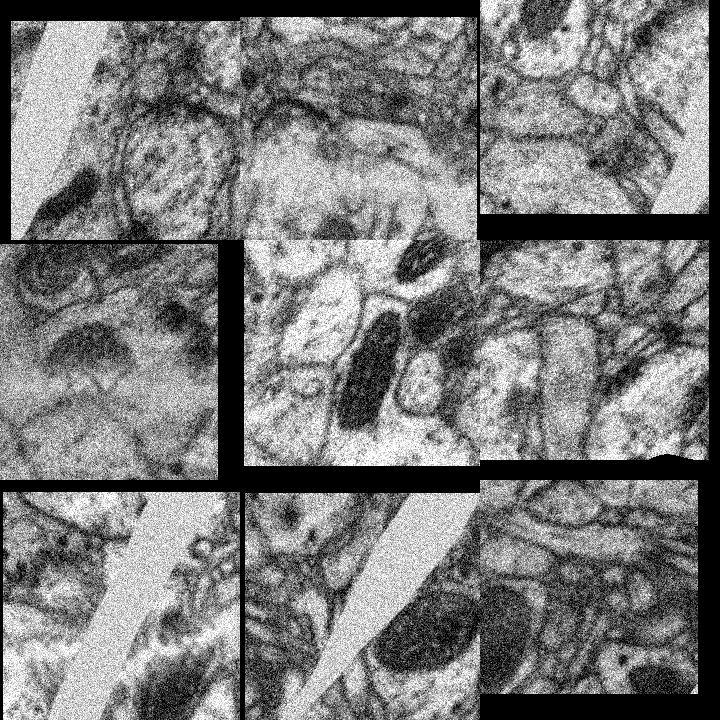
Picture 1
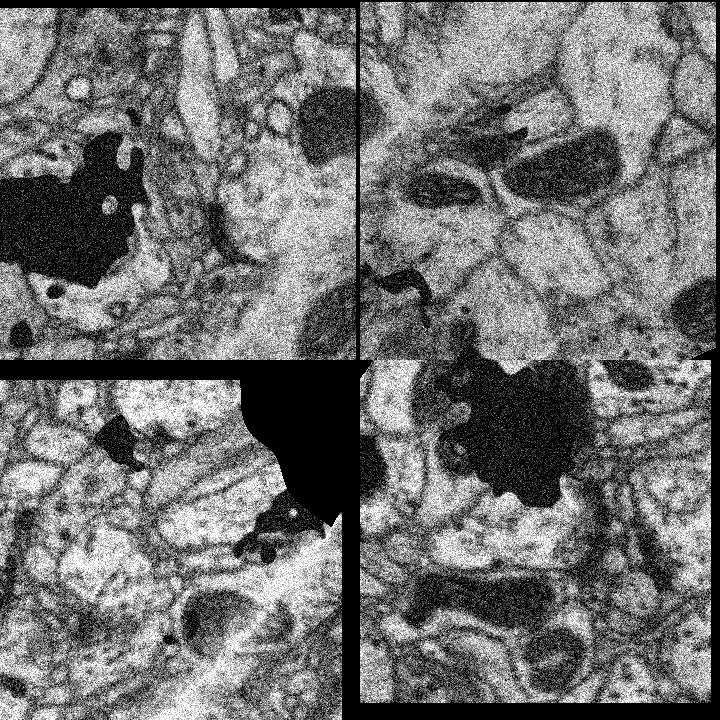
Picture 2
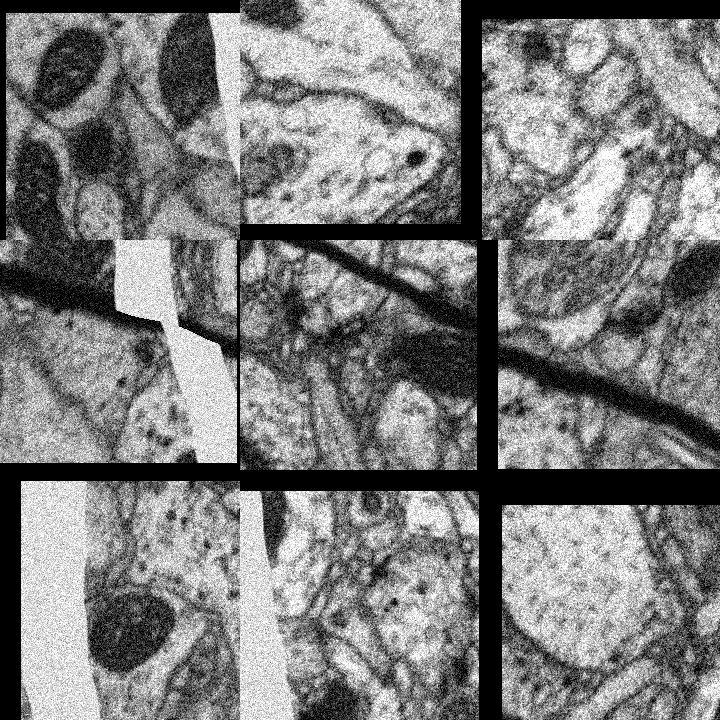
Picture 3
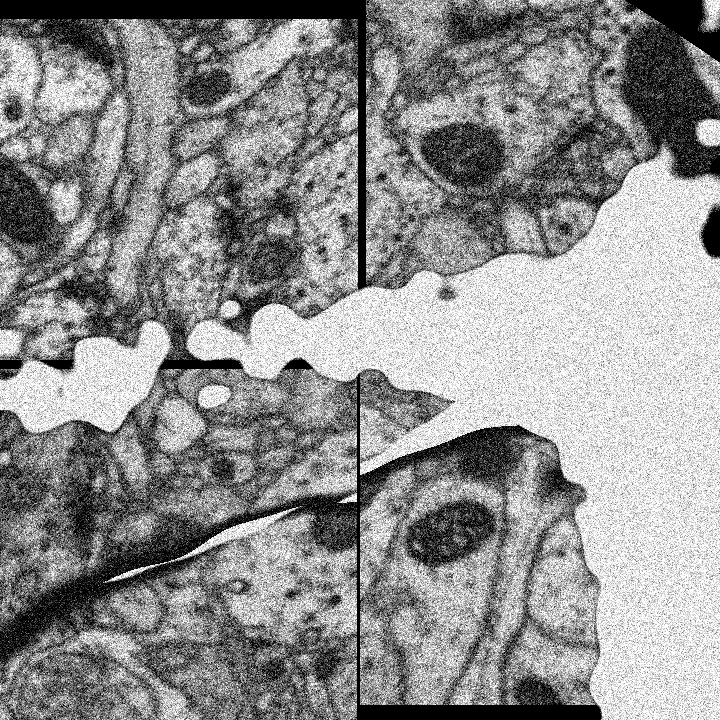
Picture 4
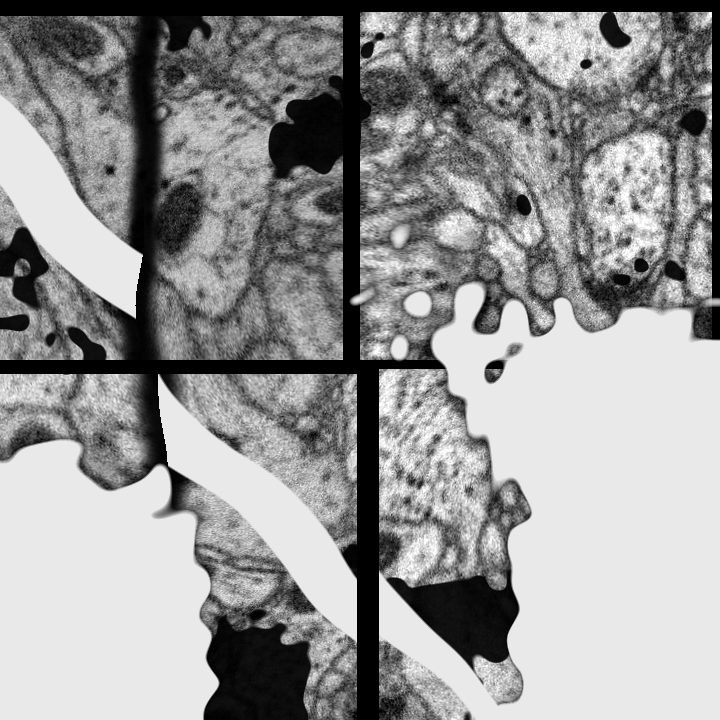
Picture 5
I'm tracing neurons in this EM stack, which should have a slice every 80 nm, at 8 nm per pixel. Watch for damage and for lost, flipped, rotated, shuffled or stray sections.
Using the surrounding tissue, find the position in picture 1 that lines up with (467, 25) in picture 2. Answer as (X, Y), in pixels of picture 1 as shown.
(586, 171)

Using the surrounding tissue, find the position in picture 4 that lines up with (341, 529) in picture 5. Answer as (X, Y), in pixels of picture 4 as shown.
(442, 193)

